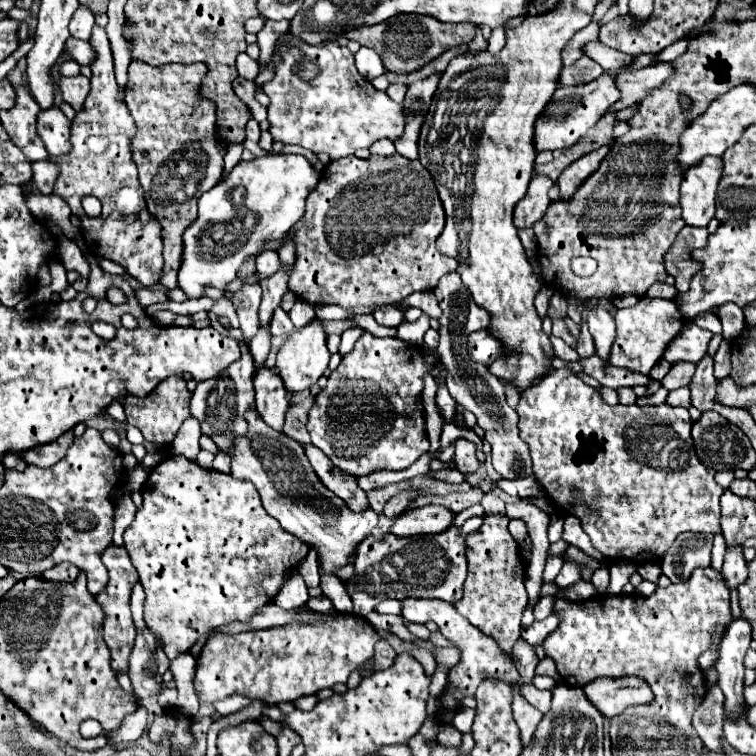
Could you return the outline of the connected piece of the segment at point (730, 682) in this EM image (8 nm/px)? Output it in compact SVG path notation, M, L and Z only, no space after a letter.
M736 618L732 620L722 638L720 638L720 658L714 664L718 672L718 686L722 688L726 702L724 708L732 716L742 708L742 678L744 678L744 656L750 650L752 642L752 626L746 622L746 618Z

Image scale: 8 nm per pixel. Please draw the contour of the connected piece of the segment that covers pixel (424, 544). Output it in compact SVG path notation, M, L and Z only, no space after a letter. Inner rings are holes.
M468 518L462 528L450 526L442 534L426 534L426 538L398 538L386 534L380 538L368 536L358 544L354 560L354 576L348 580L348 592L354 602L354 614L366 616L382 600L404 600L404 598L426 598L458 602L462 598L462 584L466 580L466 536L482 524L482 518ZM394 546L398 546L398 576L384 572L382 562L392 562Z

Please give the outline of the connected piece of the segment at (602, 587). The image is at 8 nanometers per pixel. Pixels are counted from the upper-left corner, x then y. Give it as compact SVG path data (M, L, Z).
M604 566L596 570L591 578L591 583L594 585L599 594L608 594L609 582L610 582L609 569Z

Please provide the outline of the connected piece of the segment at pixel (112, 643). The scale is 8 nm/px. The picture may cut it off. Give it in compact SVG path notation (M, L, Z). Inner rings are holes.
M110 544L102 554L102 562L106 564L108 574L110 574L106 590L102 590L102 594L96 596L98 604L104 610L104 640L112 652L112 668L116 672L126 672L128 656L130 656L130 650L134 646L134 636L136 636L136 628L134 628L132 614L130 614L130 592L132 592L132 586L138 582L138 572L134 570L124 546Z

